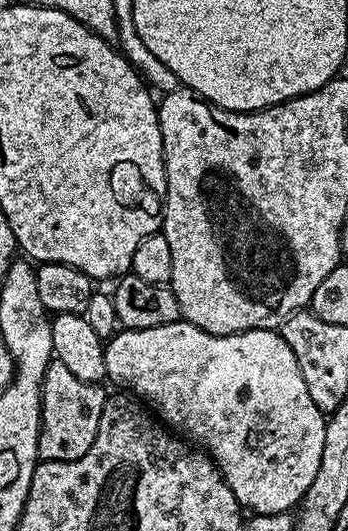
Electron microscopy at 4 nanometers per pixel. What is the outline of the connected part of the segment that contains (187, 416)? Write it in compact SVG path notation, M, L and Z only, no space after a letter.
M179 320L172 324L164 324L160 328L119 329L118 333L105 343L105 348L106 378L118 385L115 387L126 392L133 392L155 411L162 410L161 421L171 431L185 436L191 443L197 444L209 454L228 484L228 488L232 488L239 507L247 511L250 509L250 512L254 514L284 514L297 507L302 497L308 492L312 480L316 480L316 468L320 468L320 452L324 452L327 415L320 408L316 408L316 404L312 404L312 396L308 396L308 384L304 384L304 376L300 376L300 364L296 356L292 356L292 348L288 348L288 344L278 330L245 330L239 334L209 334L196 328L191 322Z

